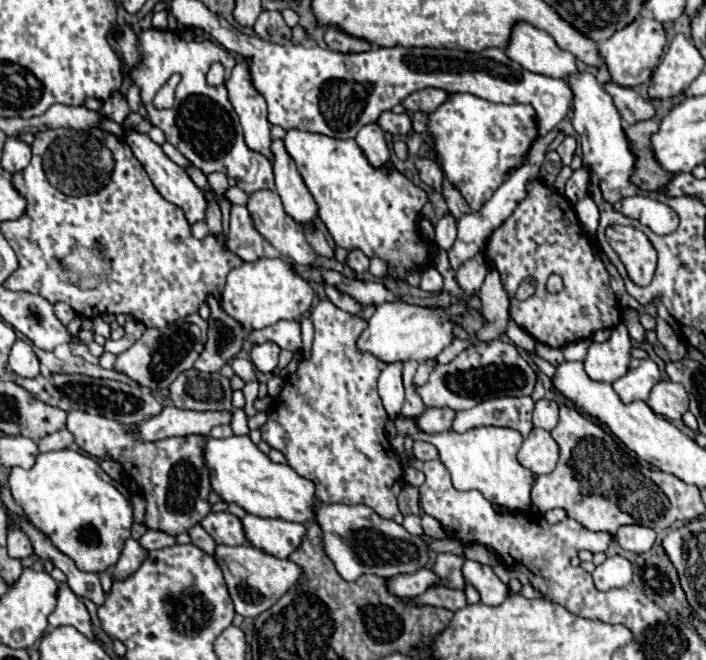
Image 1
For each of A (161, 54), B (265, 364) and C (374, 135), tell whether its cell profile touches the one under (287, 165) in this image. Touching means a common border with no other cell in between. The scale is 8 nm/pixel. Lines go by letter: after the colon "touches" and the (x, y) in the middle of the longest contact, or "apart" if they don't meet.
A: touches (273, 174)
B: apart
C: apart

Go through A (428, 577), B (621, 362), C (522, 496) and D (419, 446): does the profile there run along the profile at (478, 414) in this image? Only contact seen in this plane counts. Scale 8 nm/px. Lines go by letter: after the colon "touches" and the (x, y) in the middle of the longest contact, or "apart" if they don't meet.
A: apart
B: apart
C: touches (488, 425)
D: apart

